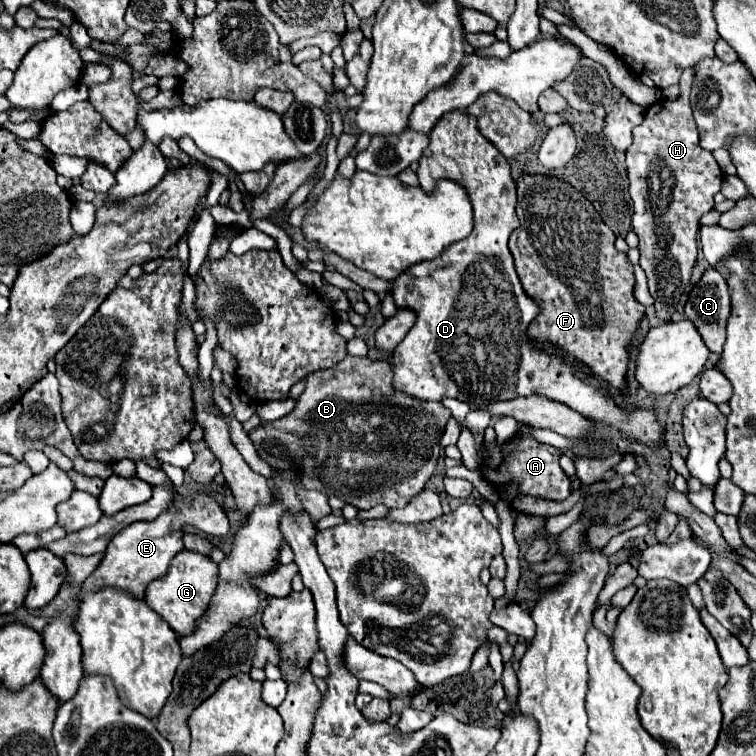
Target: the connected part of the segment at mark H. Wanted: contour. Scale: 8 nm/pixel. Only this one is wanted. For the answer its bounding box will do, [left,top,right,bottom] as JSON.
[626,69,722,321]

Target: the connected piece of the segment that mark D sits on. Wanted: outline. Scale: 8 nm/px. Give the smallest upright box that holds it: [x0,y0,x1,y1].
[390,111,664,449]

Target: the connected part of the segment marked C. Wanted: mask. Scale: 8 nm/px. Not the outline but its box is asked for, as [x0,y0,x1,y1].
[686,269,732,359]

